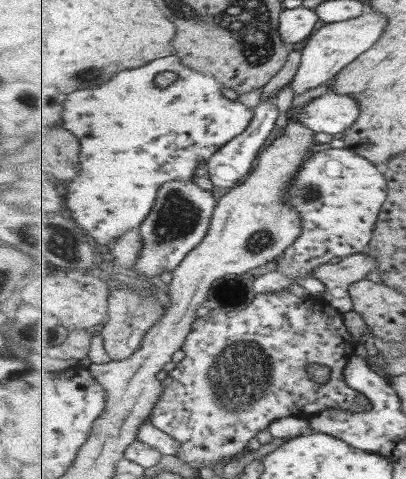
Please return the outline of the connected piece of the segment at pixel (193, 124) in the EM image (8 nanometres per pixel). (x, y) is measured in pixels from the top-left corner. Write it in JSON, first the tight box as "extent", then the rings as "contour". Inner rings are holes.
{"extent":[56,56,255,260],"contour":[[[167,56],[167,58],[159,58],[155,62],[149,62],[147,66],[135,68],[135,70],[123,70],[111,82],[103,84],[101,88],[95,88],[95,94],[93,94],[91,88],[69,94],[69,98],[67,98],[67,110],[65,110],[63,116],[63,126],[73,134],[76,134],[79,137],[79,141],[81,141],[81,172],[78,178],[75,178],[73,181],[64,182],[56,187],[61,192],[60,196],[62,199],[65,200],[65,213],[70,215],[77,224],[81,225],[81,228],[85,229],[87,233],[91,233],[91,237],[96,238],[97,244],[103,245],[98,250],[99,255],[102,255],[103,259],[112,260],[109,256],[109,245],[111,241],[115,241],[115,238],[123,237],[129,229],[139,227],[146,221],[150,213],[154,210],[155,202],[158,199],[158,191],[162,189],[163,185],[171,181],[191,181],[193,176],[195,176],[195,170],[197,170],[198,164],[203,162],[208,164],[210,158],[219,152],[223,146],[250,128],[251,121],[255,118],[255,109],[246,108],[238,100],[225,98],[225,96],[220,95],[220,88],[221,83],[215,77],[211,76],[211,74],[202,74],[184,66],[181,64],[181,58],[179,56]],[[165,70],[177,72],[179,74],[179,80],[173,84],[173,88],[169,86],[169,88],[161,90],[155,84],[155,76],[159,72],[165,72]]]}

